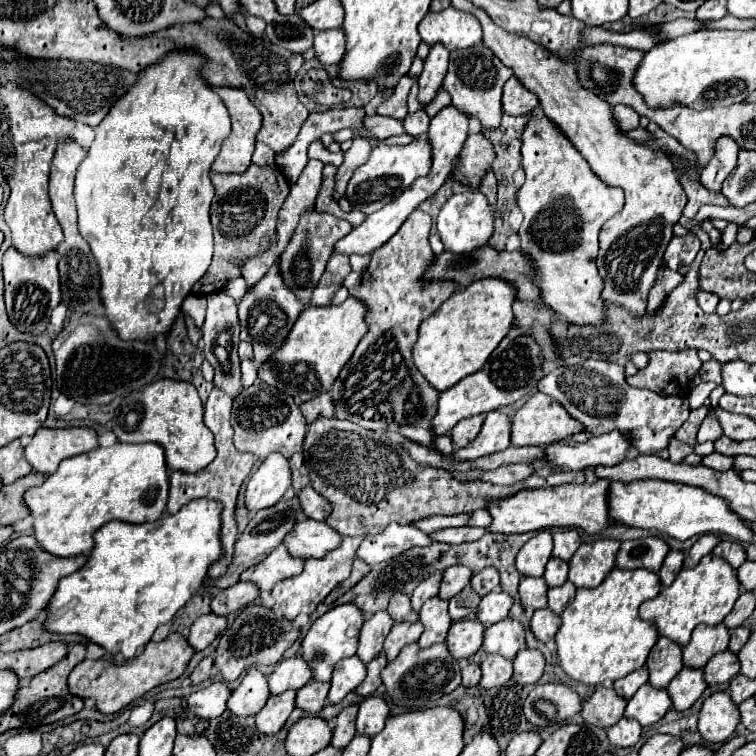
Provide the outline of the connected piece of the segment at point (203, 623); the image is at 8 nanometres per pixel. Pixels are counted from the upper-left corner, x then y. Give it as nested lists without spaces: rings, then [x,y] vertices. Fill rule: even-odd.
[[[215,614],[199,616],[191,626],[187,644],[195,648],[195,652],[205,650],[225,630],[225,626],[227,626],[227,618],[223,616],[215,616]]]

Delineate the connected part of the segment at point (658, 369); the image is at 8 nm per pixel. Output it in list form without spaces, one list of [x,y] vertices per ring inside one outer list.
[[[697,350],[687,352],[663,352],[649,354],[649,366],[627,378],[627,384],[635,388],[647,388],[663,396],[687,396],[693,374],[702,367]]]

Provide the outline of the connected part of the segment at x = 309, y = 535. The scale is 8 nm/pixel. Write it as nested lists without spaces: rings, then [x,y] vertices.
[[[307,518],[291,528],[283,538],[283,544],[295,558],[323,558],[331,548],[339,546],[339,540],[343,540],[343,536],[335,534],[333,528],[327,528],[325,522]]]

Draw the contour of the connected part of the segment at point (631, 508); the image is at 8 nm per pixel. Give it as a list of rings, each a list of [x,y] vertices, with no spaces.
[[[635,480],[635,482],[611,482],[607,492],[609,518],[629,528],[641,528],[649,532],[663,532],[677,540],[689,540],[699,534],[725,534],[733,540],[751,544],[755,540],[751,528],[735,516],[723,500],[711,500],[703,488],[691,488],[687,484],[675,484],[665,480]]]

